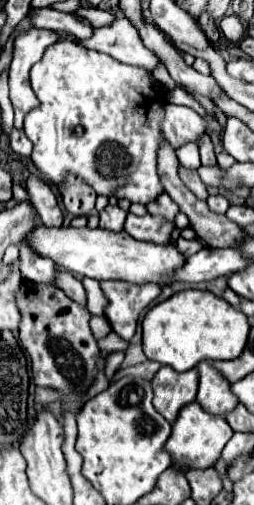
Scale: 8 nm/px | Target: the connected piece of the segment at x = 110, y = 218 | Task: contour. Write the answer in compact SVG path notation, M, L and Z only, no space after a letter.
M109 205L109 207L107 207L105 211L101 211L99 215L101 215L101 221L99 221L99 227L101 227L101 229L113 231L113 233L123 231L123 223L125 223L125 217L127 217L127 213L125 213L123 209Z

